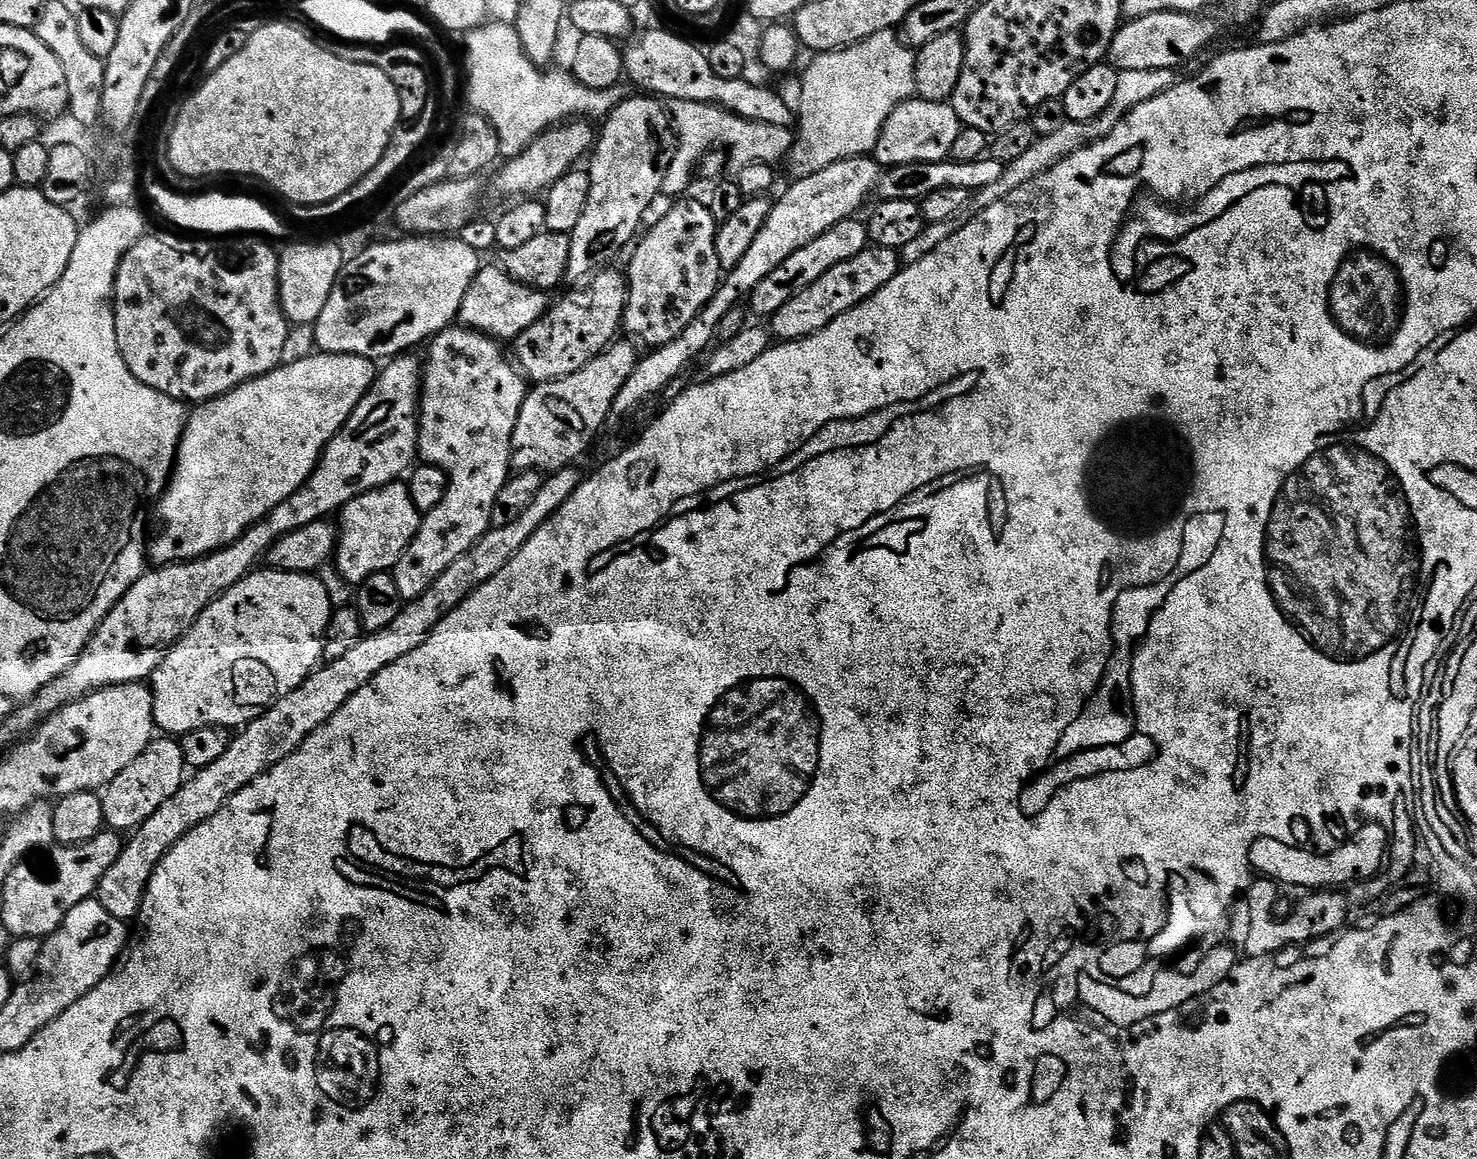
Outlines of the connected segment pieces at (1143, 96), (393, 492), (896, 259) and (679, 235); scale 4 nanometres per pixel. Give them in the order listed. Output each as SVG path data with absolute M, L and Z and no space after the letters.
M1171 68L1120 72L1118 90L1114 90L1114 98L1110 102L1110 106L1106 106L1106 110L1102 110L1102 114L1098 114L1098 118L1090 118L1090 122L1067 122L1060 126L1054 134L1037 136L1034 146L1030 146L1030 150L1026 150L1026 154L1022 154L1022 158L1018 158L1014 163L1005 167L1002 178L998 178L998 182L993 182L991 186L978 190L971 197L971 207L976 212L981 212L986 210L986 206L994 206L994 202L1002 202L1002 198L1006 198L1006 194L1018 190L1018 186L1038 178L1038 174L1042 174L1054 166L1058 166L1058 162L1062 162L1062 158L1070 158L1070 154L1106 138L1106 134L1110 134L1110 130L1114 130L1114 126L1118 126L1118 122L1122 122L1122 118L1126 118L1126 114L1130 114L1130 110L1134 110L1134 106L1142 106L1142 102L1150 102L1150 98L1170 90L1176 83L1178 83L1178 76Z
M404 482L371 488L354 497L338 513L334 565L341 578L351 586L358 586L370 574L391 572L420 529L421 519L422 513L414 506Z
M869 246L862 250L862 254L854 254L846 262L838 262L834 270L826 270L818 282L806 286L782 310L775 312L770 318L770 332L777 341L801 340L834 322L846 310L858 306L866 298L878 294L886 282L890 282L900 273L902 256L895 248L877 248Z
M680 198L675 201L673 209L662 222L651 230L642 241L642 246L633 256L626 269L628 281L628 301L624 307L623 331L633 341L641 345L649 344L649 349L661 348L666 342L674 342L698 318L698 314L714 298L716 289L719 288L722 279L722 269L718 262L718 250L716 249L716 229L718 222L710 214L707 203L701 200L688 200Z

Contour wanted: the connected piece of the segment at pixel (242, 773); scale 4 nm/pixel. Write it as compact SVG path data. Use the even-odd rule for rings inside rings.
M569 466L551 473L545 479L542 490L534 494L534 502L530 502L530 506L526 506L526 510L522 510L522 514L518 514L518 518L510 522L510 526L489 528L479 542L470 546L466 554L462 554L462 558L454 558L454 562L450 562L450 566L446 566L446 570L442 570L442 574L438 574L438 578L430 582L430 590L426 590L426 594L407 601L398 618L394 618L394 622L390 622L386 630L361 636L357 644L350 646L350 650L342 654L342 658L321 663L302 682L302 686L290 690L290 694L286 694L286 698L278 701L273 708L267 708L257 720L251 720L239 729L229 739L226 754L222 754L218 762L199 769L193 775L196 776L193 780L192 777L185 779L178 794L174 794L170 802L162 802L162 806L158 806L158 810L154 810L150 818L146 818L143 826L131 833L132 841L129 839L125 843L114 866L110 866L106 874L102 874L95 899L116 918L125 922L135 921L140 915L148 883L164 855L187 832L218 814L218 810L224 808L224 803L231 796L238 794L262 773L268 772L278 762L294 754L294 750L298 750L302 742L306 742L310 733L318 730L318 726L325 724L334 714L338 714L344 703L355 692L362 690L362 686L366 686L366 682L374 674L398 662L398 658L410 654L410 650L420 645L446 614L453 612L467 596L474 594L478 586L490 582L490 578L494 578L494 574L498 574L498 570L502 570L502 566L506 566L506 562L510 562L510 558L514 558L514 554L518 554L518 550L522 550L522 546L530 542L532 535L566 503L570 494L578 490L582 479L582 473L578 469L579 467Z

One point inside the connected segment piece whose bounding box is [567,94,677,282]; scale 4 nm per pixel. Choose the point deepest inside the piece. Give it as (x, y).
(632, 154)

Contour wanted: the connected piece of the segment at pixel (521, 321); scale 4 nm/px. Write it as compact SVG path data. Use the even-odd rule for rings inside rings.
M484 266L474 278L474 282L470 282L466 298L462 298L458 320L463 327L473 328L475 332L491 336L497 342L511 342L518 334L522 334L522 330L534 326L534 322L544 317L550 307L548 299L549 297L538 289L510 278L504 273L503 267Z

